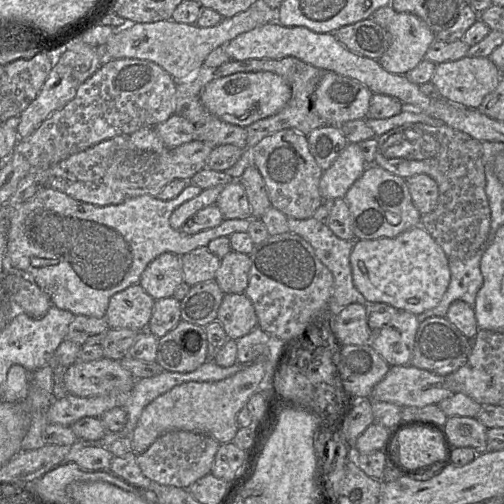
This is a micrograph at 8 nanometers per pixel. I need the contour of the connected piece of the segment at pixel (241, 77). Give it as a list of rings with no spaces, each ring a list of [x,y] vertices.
[[[270,71],[239,72],[209,82],[201,91],[202,105],[221,120],[247,127],[282,110],[291,98],[291,87],[280,75]]]

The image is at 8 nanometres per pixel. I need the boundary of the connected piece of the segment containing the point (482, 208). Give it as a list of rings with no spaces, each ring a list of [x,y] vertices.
[[[406,123],[377,137],[376,164],[403,178],[428,174],[438,184],[436,208],[421,217],[420,225],[441,246],[448,258],[467,259],[483,244],[490,231],[491,212],[485,187],[482,142],[448,125]]]

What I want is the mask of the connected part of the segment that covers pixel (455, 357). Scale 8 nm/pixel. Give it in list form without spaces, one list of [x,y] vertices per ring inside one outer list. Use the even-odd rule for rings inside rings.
[[[429,317],[416,332],[410,364],[441,376],[447,376],[463,366],[470,355],[472,339],[460,332],[447,317]]]

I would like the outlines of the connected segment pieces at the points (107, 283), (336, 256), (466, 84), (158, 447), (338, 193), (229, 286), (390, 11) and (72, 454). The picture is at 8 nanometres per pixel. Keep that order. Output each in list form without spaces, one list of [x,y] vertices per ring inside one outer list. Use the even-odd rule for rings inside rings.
[[[188,183],[184,190],[171,200],[164,201],[158,197],[142,195],[120,204],[97,206],[78,201],[51,187],[43,187],[25,201],[11,219],[6,245],[6,272],[19,271],[26,274],[50,296],[52,305],[61,310],[70,311],[75,316],[104,318],[110,298],[139,283],[145,268],[162,253],[171,252],[182,256],[198,247],[207,246],[218,237],[230,237],[235,232],[248,231],[250,219],[224,219],[218,226],[195,234],[173,229],[170,216],[194,193],[198,193],[198,186]]]
[[[287,217],[287,220],[289,231],[305,239],[312,246],[320,261],[331,271],[333,275],[333,293],[330,307],[334,313],[336,313],[336,310],[352,303],[359,303],[365,306],[367,303],[374,303],[366,301],[353,283],[350,264],[350,254],[354,246],[353,241],[343,240],[337,237],[326,224],[321,223],[314,217],[306,219]]]
[[[463,57],[436,64],[431,82],[447,99],[477,109],[502,78],[489,57]]]
[[[174,431],[159,437],[149,449],[136,457],[143,475],[165,486],[187,489],[197,480],[211,473],[220,444],[205,434],[189,431]]]
[[[348,143],[332,165],[322,173],[319,190],[323,200],[344,198],[367,166],[359,144]]]
[[[232,250],[221,259],[215,281],[224,294],[245,293],[250,267],[249,255]]]
[[[390,5],[377,9],[371,17],[389,34],[389,46],[379,58],[381,66],[390,73],[404,75],[415,68],[425,57],[436,34],[414,14],[397,12]]]
[[[78,441],[71,446],[66,463],[75,463],[87,471],[101,471],[109,469],[113,457],[107,447]]]

